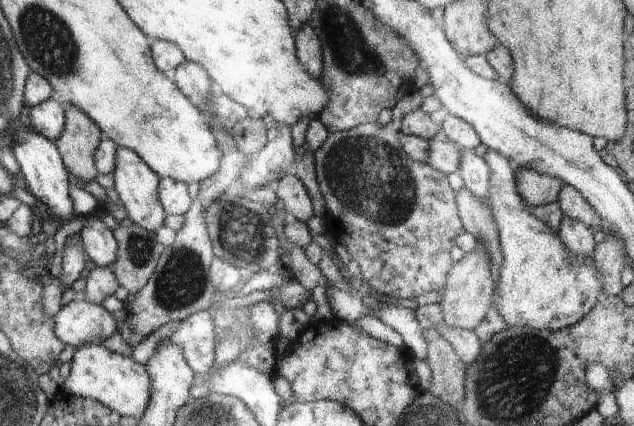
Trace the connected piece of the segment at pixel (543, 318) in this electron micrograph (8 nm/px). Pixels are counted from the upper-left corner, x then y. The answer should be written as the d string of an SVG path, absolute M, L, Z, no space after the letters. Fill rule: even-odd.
M489 148L483 160L492 169L491 212L498 228L499 242L503 253L500 277L498 277L498 283L494 287L492 295L495 308L504 317L508 328L528 326L539 330L561 330L578 323L603 298L602 275L595 266L588 262L575 265L568 260L560 236L554 233L548 224L540 221L531 212L531 207L518 195L515 167L505 157Z

